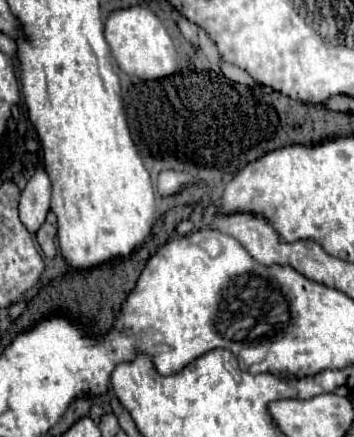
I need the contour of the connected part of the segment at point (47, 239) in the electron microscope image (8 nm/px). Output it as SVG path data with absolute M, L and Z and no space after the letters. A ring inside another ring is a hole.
M50 212L48 218L46 218L46 224L36 232L38 244L40 244L40 248L42 248L42 252L44 252L44 256L48 260L52 260L56 256L56 252L58 252L56 232L58 232L58 228L56 228L56 216Z

